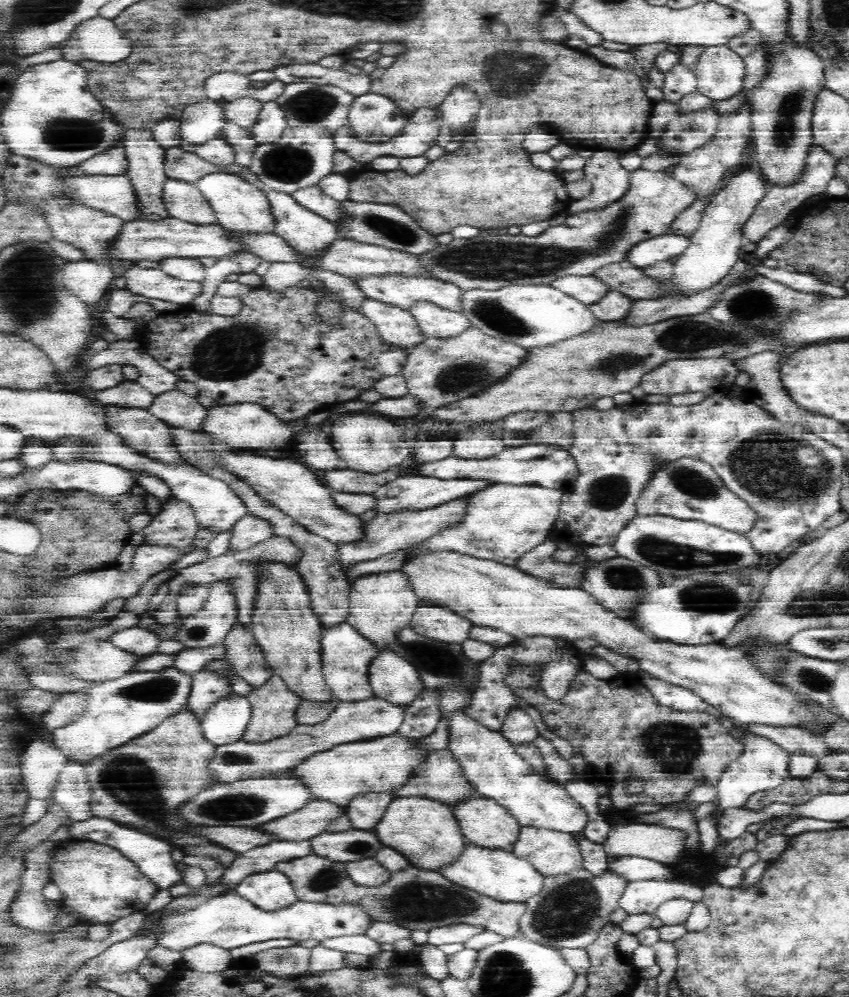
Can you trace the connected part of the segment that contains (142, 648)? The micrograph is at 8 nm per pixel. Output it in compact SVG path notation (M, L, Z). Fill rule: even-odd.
M130 627L114 633L109 641L112 644L127 650L130 654L145 659L151 654L158 653L160 636L146 628Z

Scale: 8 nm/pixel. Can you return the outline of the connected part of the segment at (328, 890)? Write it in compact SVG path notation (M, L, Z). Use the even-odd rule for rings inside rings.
M316 854L276 862L272 871L280 872L295 889L300 902L330 904L333 907L356 907L370 922L388 922L409 930L432 930L451 924L480 925L486 931L498 933L504 939L520 936L520 919L527 904L506 904L488 899L456 884L438 871L425 871L414 866L391 873L384 884L363 886L356 884L346 871L346 863L339 863Z

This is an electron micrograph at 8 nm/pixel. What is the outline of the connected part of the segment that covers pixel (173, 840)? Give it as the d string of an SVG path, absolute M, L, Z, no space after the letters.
M186 709L179 712L176 718L166 720L156 730L147 732L124 746L109 749L104 753L104 758L98 758L86 766L89 785L92 787L90 808L94 816L120 820L124 825L164 839L172 848L182 850L184 856L208 859L208 862L216 863L216 866L227 870L234 867L243 853L211 840L211 837L208 837L208 826L188 821L183 812L183 808L192 799L220 783L220 773L216 773L215 768L215 762L218 760L218 746L207 739L200 721Z

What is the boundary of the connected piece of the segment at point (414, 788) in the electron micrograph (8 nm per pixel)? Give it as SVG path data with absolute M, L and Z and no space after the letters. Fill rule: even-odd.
M448 749L436 752L420 771L420 776L396 794L398 797L434 800L446 806L484 798L464 777L464 769Z

